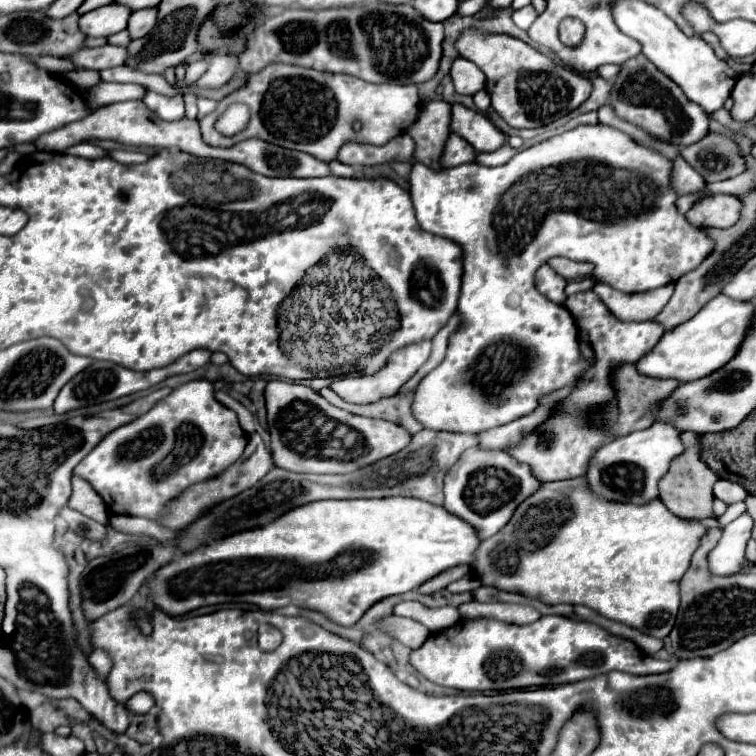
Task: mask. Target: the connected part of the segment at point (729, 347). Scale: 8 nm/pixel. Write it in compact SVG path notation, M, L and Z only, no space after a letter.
M723 294L715 296L705 308L701 308L701 312L697 312L697 316L693 316L693 320L665 332L657 346L637 360L637 372L651 378L675 378L681 382L691 382L715 372L735 356L747 332L753 308L755 302L737 302Z

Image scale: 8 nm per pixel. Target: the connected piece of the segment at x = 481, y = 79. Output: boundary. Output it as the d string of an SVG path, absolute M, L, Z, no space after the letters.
M457 58L453 62L451 78L453 78L455 90L465 96L473 96L485 88L485 74L465 58Z

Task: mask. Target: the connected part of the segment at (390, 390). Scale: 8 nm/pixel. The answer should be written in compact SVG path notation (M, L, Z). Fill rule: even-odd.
M419 342L419 344L413 344L413 346L405 346L401 348L397 354L393 354L389 358L389 364L385 368L381 368L381 372L373 374L373 376L365 376L359 374L347 374L340 378L336 377L331 388L347 402L355 402L355 404L369 404L369 402L377 402L385 396L393 396L403 384L405 380L409 380L417 370L419 366L429 358L429 352L431 352L431 342Z

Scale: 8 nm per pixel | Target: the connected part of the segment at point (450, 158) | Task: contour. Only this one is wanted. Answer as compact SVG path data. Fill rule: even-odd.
M451 134L447 140L447 146L445 146L445 154L441 158L441 164L445 168L459 166L474 162L476 155L474 148L466 140L457 134Z

